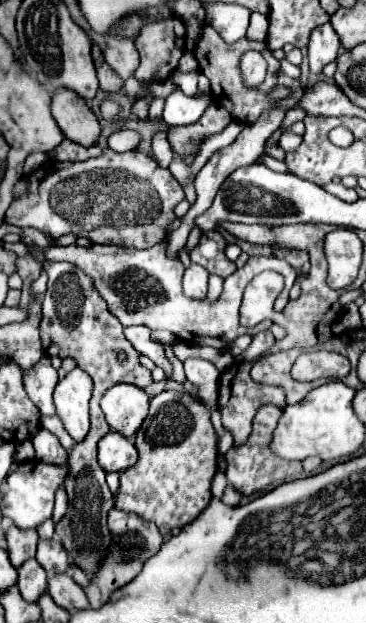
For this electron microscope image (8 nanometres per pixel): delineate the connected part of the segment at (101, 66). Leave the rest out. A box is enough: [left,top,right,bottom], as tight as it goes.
[92,44,124,94]

